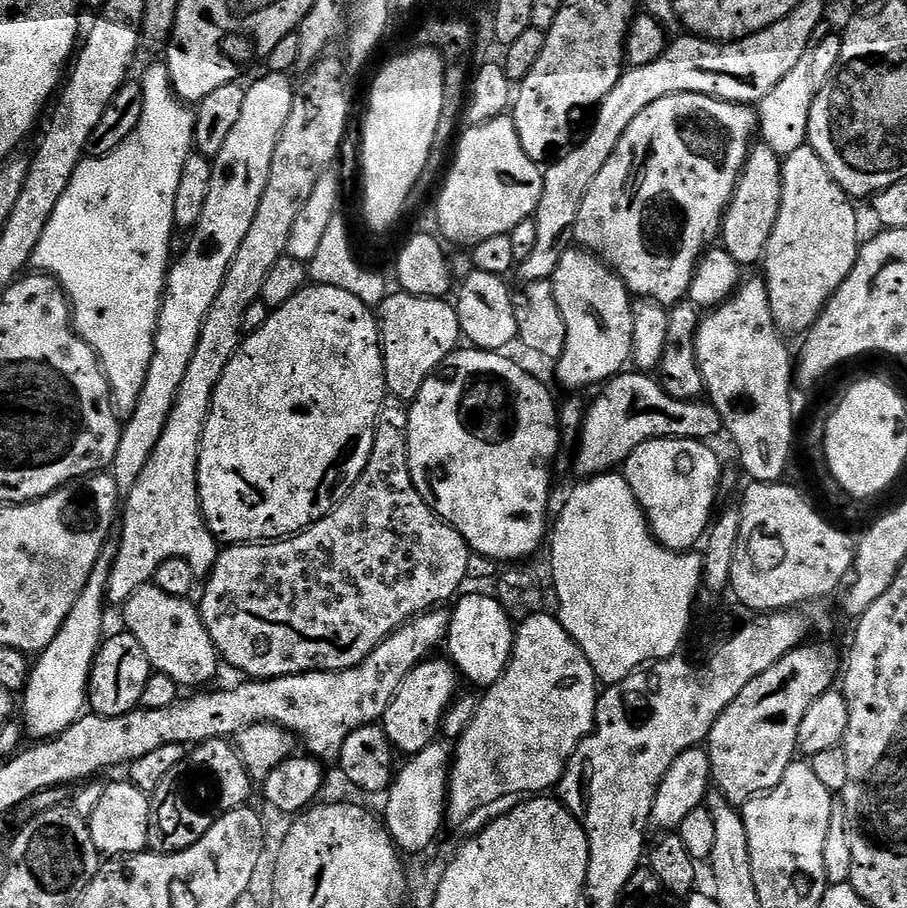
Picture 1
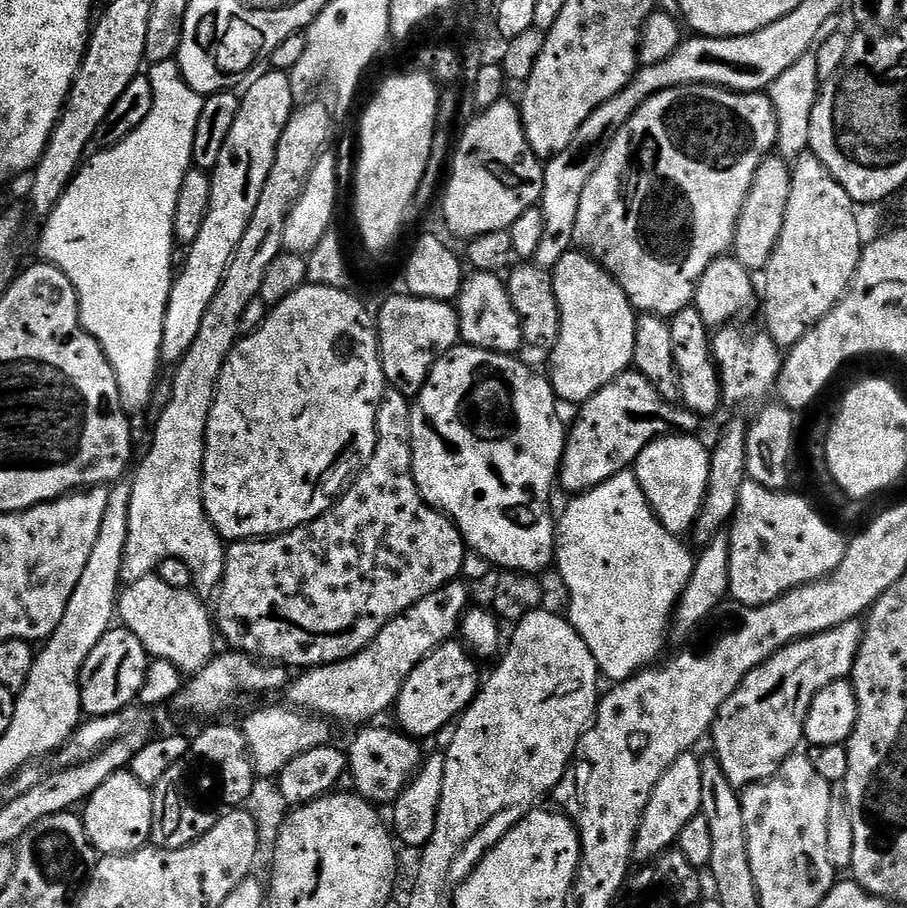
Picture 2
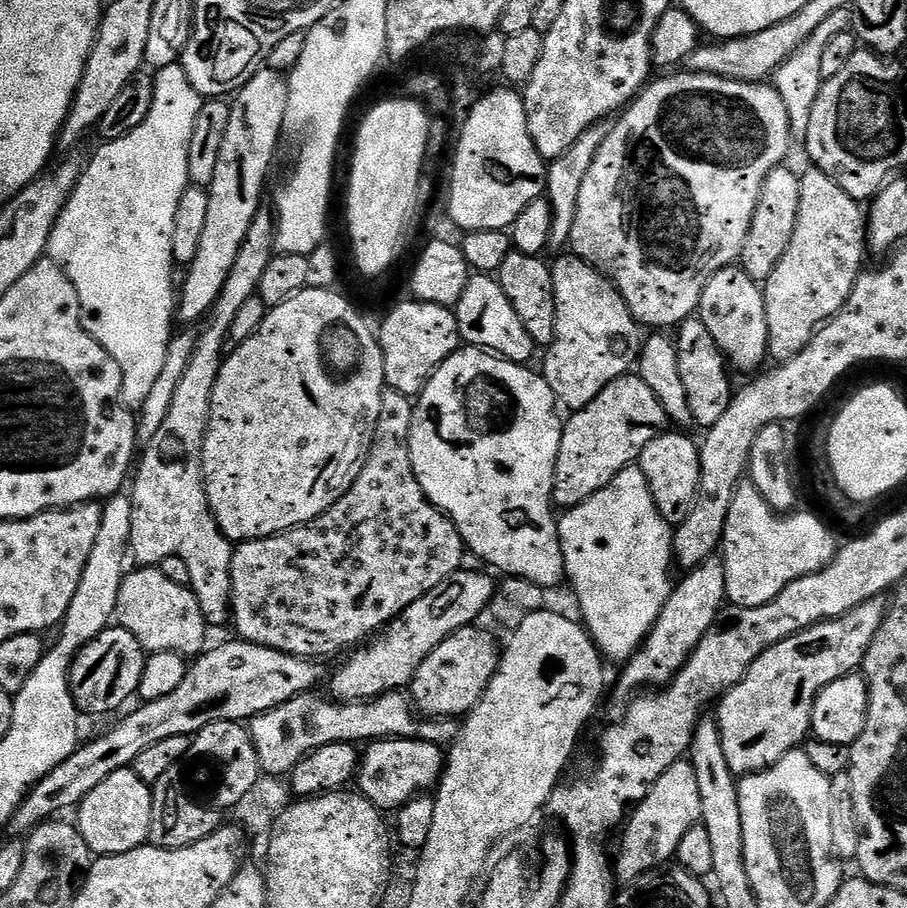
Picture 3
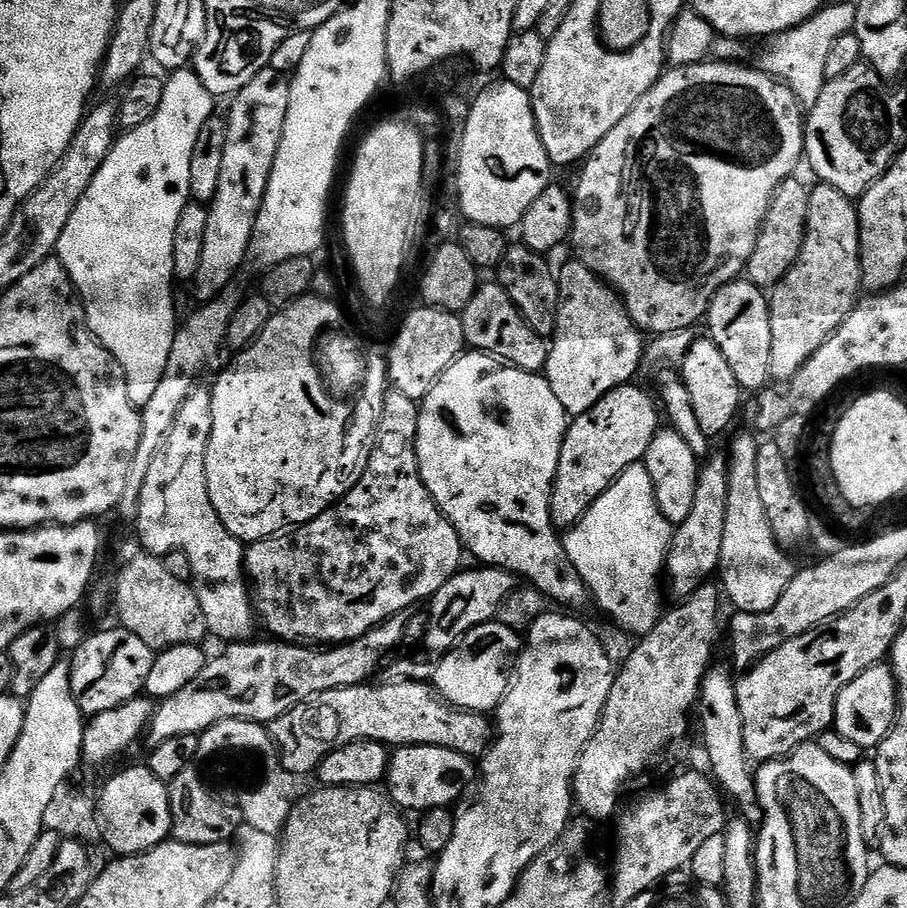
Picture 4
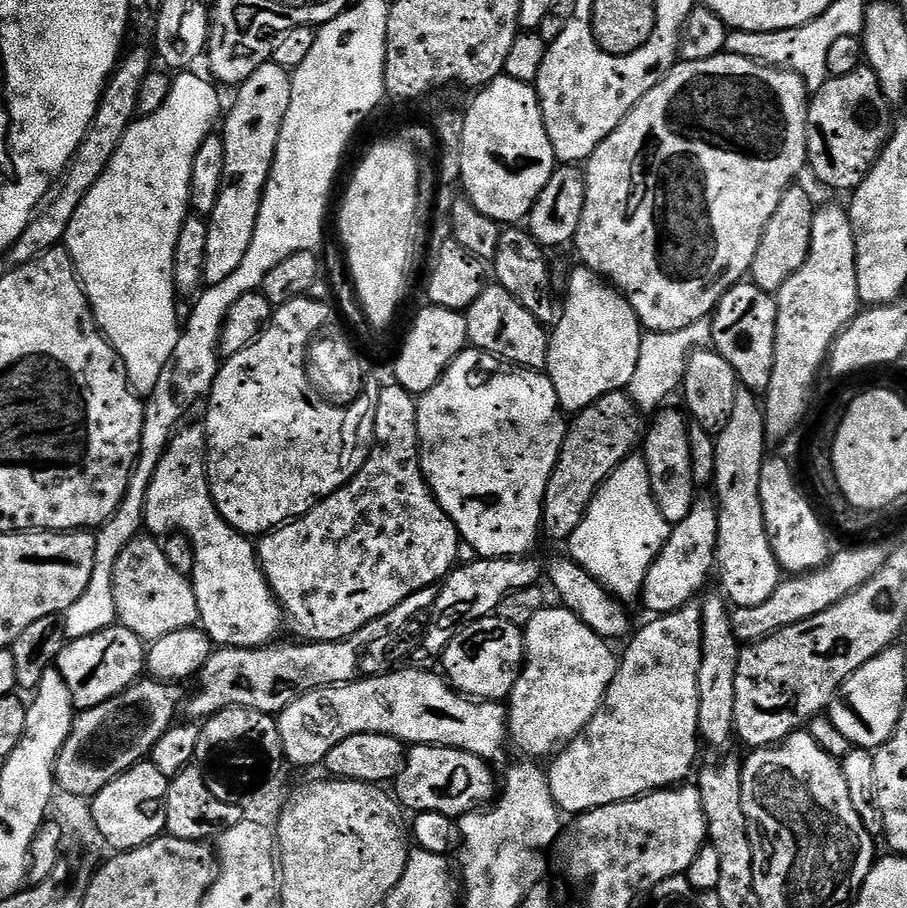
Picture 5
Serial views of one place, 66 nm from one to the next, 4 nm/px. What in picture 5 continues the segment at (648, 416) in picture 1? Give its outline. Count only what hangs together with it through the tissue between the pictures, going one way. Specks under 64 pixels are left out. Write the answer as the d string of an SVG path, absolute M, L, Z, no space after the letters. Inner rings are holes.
M627 391L611 392L598 402L594 402L588 408L575 413L567 425L562 450L558 454L558 462L550 474L550 482L546 486L546 498L544 499L544 522L542 532L545 537L552 540L566 542L578 530L582 518L586 518L586 510L590 502L596 496L598 489L610 478L610 474L622 463L627 456L633 455L637 451L642 440L642 424L640 428L642 413L636 407L636 403L628 397Z

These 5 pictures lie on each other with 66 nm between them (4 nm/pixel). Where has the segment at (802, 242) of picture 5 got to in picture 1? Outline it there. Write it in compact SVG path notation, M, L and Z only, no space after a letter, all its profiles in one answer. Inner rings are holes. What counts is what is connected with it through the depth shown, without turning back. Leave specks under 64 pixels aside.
M756 142L740 171L740 180L732 195L732 201L724 209L722 247L741 266L759 265L764 259L766 242L774 234L774 222L778 222L778 210L782 206L782 158L763 142Z

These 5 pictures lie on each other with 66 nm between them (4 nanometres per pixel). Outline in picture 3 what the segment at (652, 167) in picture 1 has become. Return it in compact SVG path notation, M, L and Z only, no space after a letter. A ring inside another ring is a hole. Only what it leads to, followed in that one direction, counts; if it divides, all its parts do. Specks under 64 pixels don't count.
M680 71L665 75L668 76L665 80L653 79L644 91L623 109L622 115L615 121L617 124L613 123L609 127L606 142L602 142L590 166L590 174L586 174L582 182L582 190L578 193L578 210L570 241L571 255L582 258L591 268L597 268L606 279L612 281L614 287L622 294L637 325L645 329L652 328L648 330L672 330L684 321L693 319L697 315L700 299L706 290L708 280L714 278L714 274L718 274L723 268L733 267L743 257L744 243L750 234L750 226L760 201L762 186L770 172L787 161L784 159L788 156L788 147L794 144L786 102L780 97L779 90L771 83L731 80L709 72Z

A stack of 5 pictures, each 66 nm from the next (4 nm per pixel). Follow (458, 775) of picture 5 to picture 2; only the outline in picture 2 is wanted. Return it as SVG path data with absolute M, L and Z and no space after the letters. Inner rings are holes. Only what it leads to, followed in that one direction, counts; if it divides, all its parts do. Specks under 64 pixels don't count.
M364 726L352 740L352 745L346 748L348 757L347 775L351 778L351 787L355 795L368 801L373 806L396 803L403 791L416 777L422 763L422 753L415 739L405 736L403 732L392 728L372 728L376 726Z

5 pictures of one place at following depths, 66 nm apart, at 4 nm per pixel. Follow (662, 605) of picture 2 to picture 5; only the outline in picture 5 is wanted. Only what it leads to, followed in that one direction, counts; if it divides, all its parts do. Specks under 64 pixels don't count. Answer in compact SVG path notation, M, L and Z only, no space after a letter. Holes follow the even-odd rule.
M633 454L627 456L610 474L608 481L597 490L595 498L586 510L586 518L582 518L578 530L574 530L572 537L566 541L566 548L572 551L569 552L571 559L581 568L585 568L588 575L594 577L607 592L621 602L629 602L628 600L634 599L635 596L637 599L643 593L644 576L664 549L669 531L670 525L666 518L662 518L662 510L658 510L658 502L652 493L650 474L643 455Z

